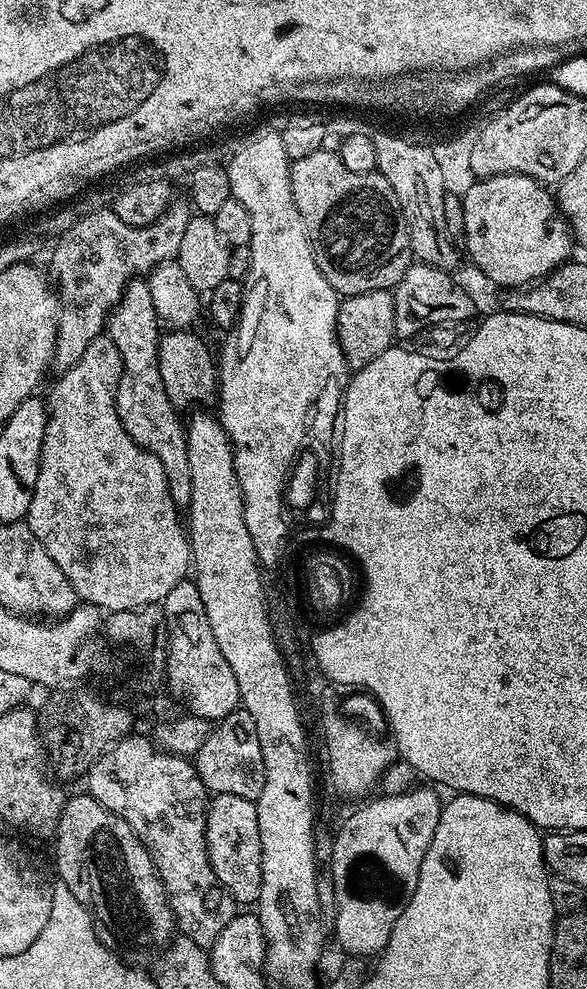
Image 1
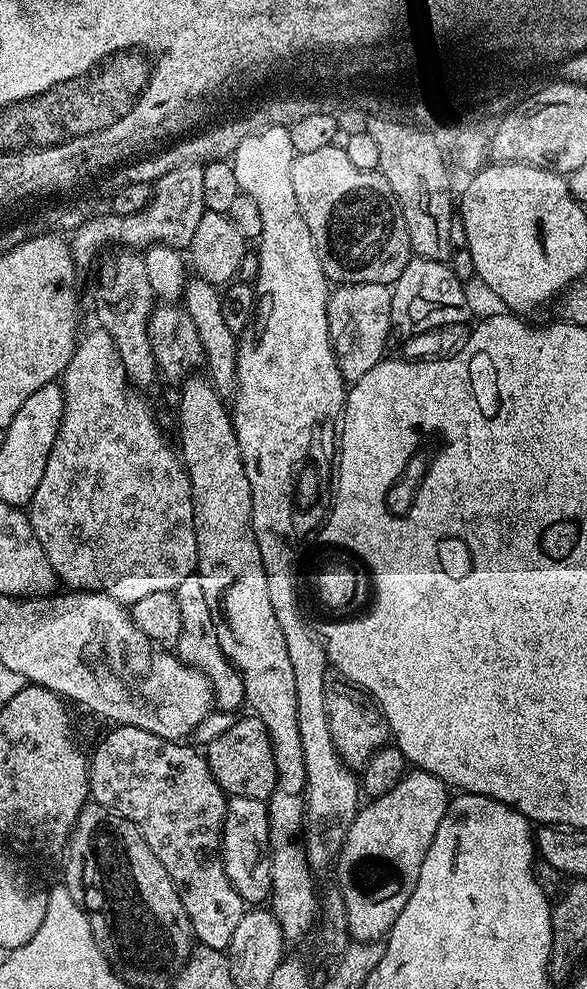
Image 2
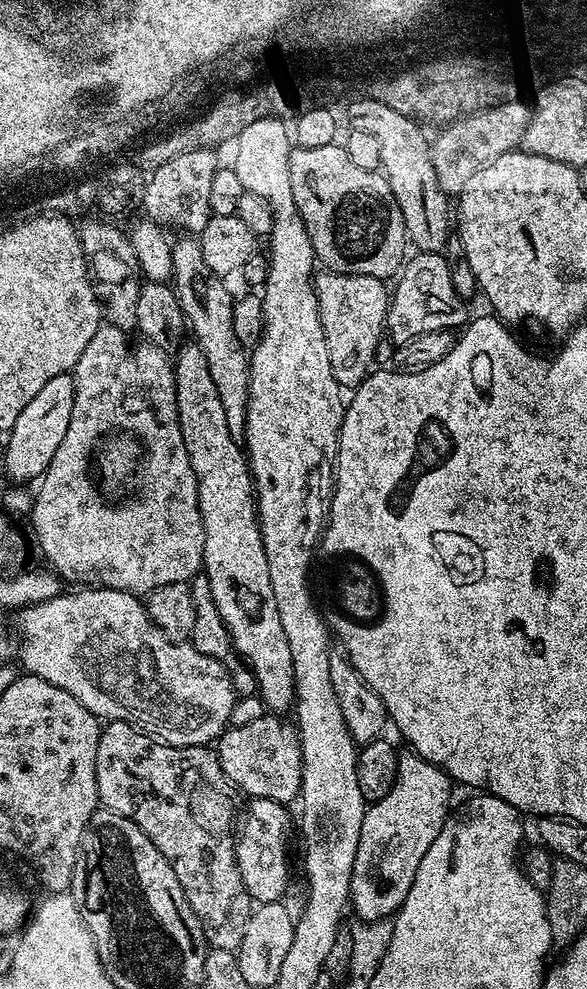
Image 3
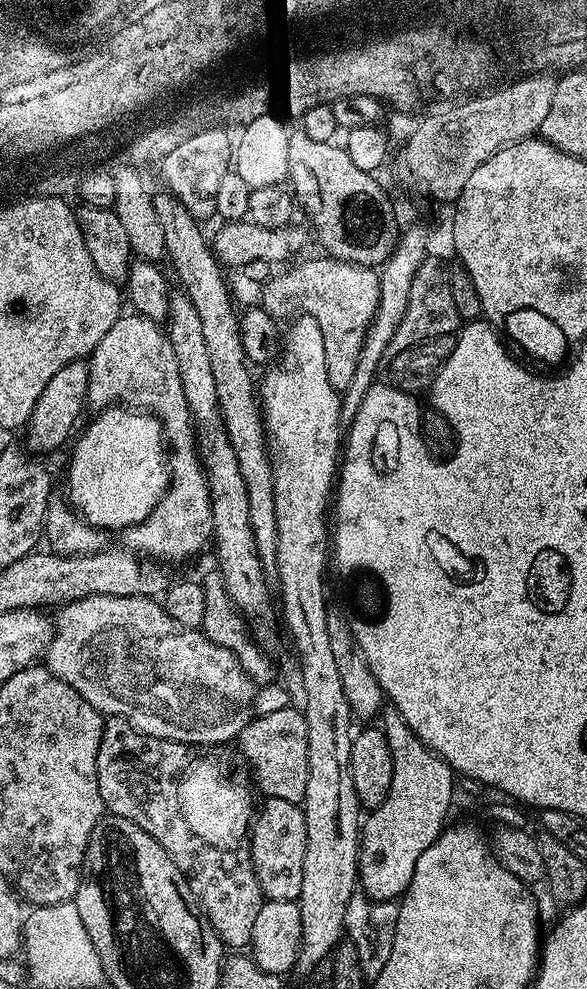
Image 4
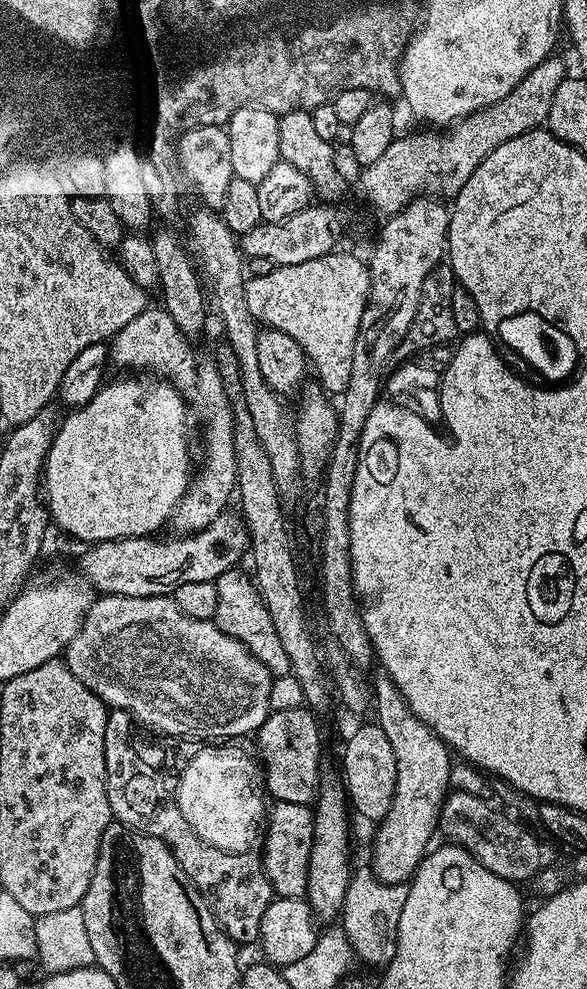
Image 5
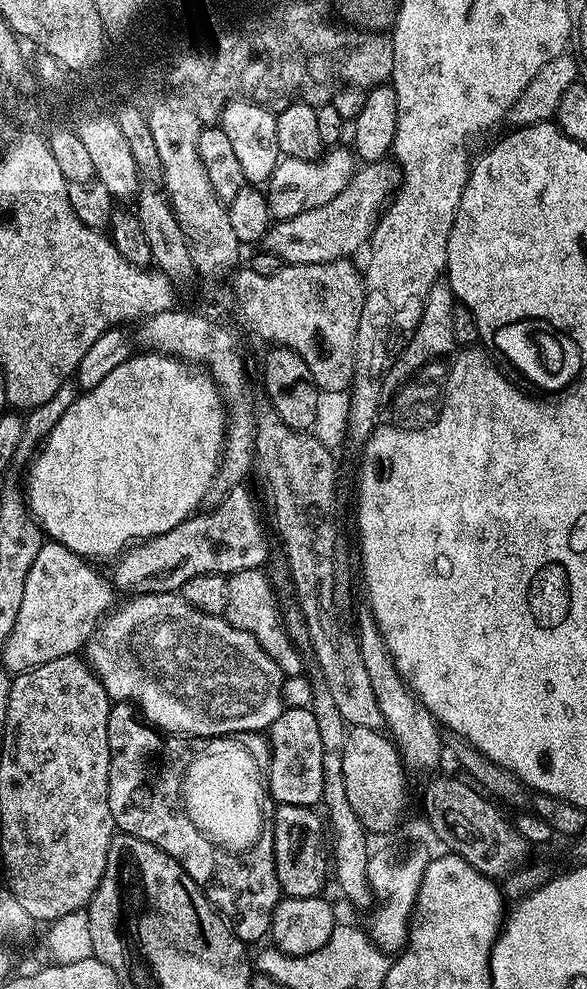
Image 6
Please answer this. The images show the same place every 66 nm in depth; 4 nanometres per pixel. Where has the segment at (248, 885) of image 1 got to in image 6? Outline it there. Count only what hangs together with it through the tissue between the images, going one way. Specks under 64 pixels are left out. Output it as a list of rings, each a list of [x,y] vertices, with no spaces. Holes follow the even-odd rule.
[[[281,804],[275,809],[274,831],[272,833],[272,852],[276,856],[276,873],[280,882],[283,895],[288,898],[310,898],[320,896],[323,893],[324,879],[330,876],[330,860],[324,857],[326,852],[326,824],[316,813],[315,807],[303,808],[302,806],[290,806]]]

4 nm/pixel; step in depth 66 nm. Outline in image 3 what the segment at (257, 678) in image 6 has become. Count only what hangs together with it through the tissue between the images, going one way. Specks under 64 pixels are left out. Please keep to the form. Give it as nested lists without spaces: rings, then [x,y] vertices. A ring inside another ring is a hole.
[[[99,586],[81,588],[84,588],[81,592],[61,591],[59,596],[50,598],[46,602],[31,604],[15,613],[16,628],[20,631],[21,636],[20,644],[18,640],[18,656],[20,652],[20,660],[24,663],[23,671],[29,676],[46,678],[46,682],[54,682],[54,686],[66,690],[66,694],[74,694],[74,698],[78,698],[78,702],[82,702],[82,706],[86,706],[86,710],[90,710],[101,721],[121,720],[127,724],[135,724],[137,728],[147,732],[149,736],[159,738],[163,743],[175,748],[198,748],[211,745],[222,735],[225,728],[229,727],[230,712],[234,710],[238,699],[236,686],[232,683],[229,665],[223,659],[202,654],[190,642],[175,644],[168,637],[171,635],[165,629],[159,628],[150,618],[145,601],[139,595]]]

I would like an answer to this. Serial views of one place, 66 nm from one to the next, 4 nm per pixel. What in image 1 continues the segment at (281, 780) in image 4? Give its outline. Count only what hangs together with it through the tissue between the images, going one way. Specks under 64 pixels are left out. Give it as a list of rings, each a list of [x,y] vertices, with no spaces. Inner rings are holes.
[[[237,710],[213,727],[212,733],[197,750],[194,763],[198,778],[207,786],[209,793],[238,794],[238,798],[256,800],[262,794],[264,767],[262,746],[258,742],[258,730],[254,730],[254,718],[249,712]]]

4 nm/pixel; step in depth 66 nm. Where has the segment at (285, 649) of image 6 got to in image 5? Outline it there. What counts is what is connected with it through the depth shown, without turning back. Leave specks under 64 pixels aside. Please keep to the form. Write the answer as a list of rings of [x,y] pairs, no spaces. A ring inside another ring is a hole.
[[[234,567],[229,572],[223,572],[215,580],[218,606],[214,609],[211,621],[218,626],[218,630],[222,630],[222,634],[230,634],[230,638],[242,642],[242,646],[246,646],[250,654],[254,654],[254,658],[258,658],[258,662],[262,662],[272,672],[273,677],[289,675],[292,663],[281,640],[278,639],[278,630],[274,630],[270,610],[266,610],[255,579],[247,571],[240,571],[239,567]]]

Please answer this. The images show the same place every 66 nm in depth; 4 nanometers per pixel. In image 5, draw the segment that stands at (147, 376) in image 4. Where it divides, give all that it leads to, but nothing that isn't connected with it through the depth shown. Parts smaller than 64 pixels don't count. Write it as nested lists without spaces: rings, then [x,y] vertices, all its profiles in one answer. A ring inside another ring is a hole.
[[[149,306],[142,314],[138,314],[138,318],[134,318],[134,322],[126,322],[126,326],[122,326],[122,330],[118,335],[112,337],[110,341],[110,360],[113,365],[117,364],[120,368],[128,368],[124,370],[140,370],[136,368],[153,368],[157,377],[163,378],[177,386],[185,386],[184,384],[202,384],[202,396],[207,400],[203,404],[203,410],[208,414],[206,420],[206,458],[204,460],[204,469],[195,473],[194,479],[189,483],[188,493],[178,502],[174,513],[175,531],[180,534],[189,532],[201,532],[206,526],[210,526],[210,522],[214,522],[214,518],[218,518],[229,507],[228,499],[233,499],[234,493],[237,491],[236,471],[238,470],[238,462],[235,461],[234,448],[234,407],[231,395],[226,391],[224,382],[218,371],[218,367],[213,359],[206,360],[199,358],[197,352],[192,349],[193,341],[182,334],[182,330],[178,330],[178,326],[174,322],[174,318],[170,318],[170,314],[164,311],[160,306]]]

